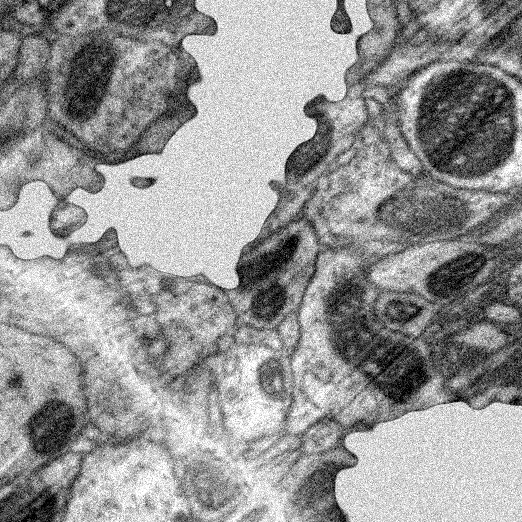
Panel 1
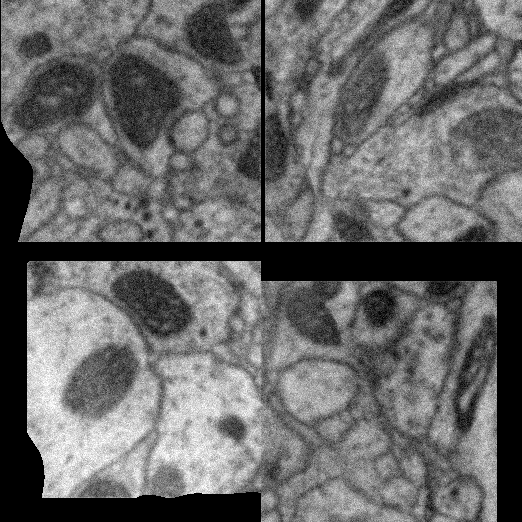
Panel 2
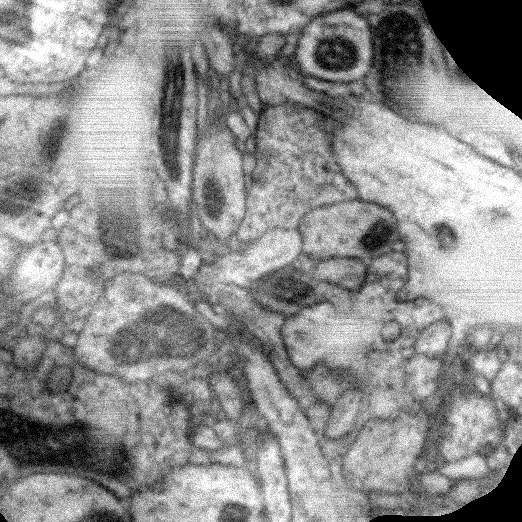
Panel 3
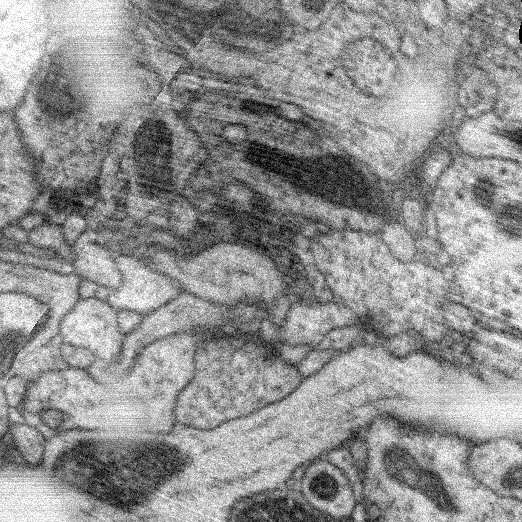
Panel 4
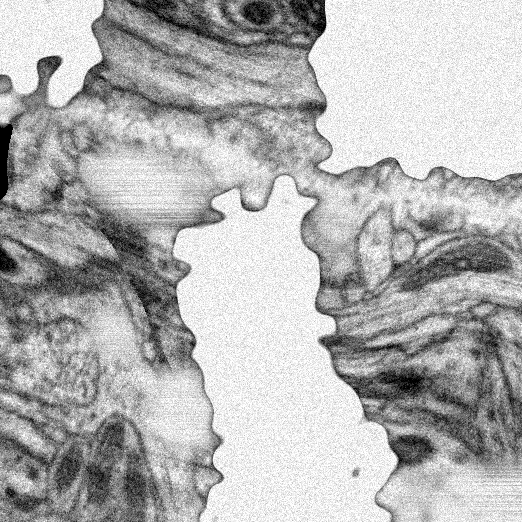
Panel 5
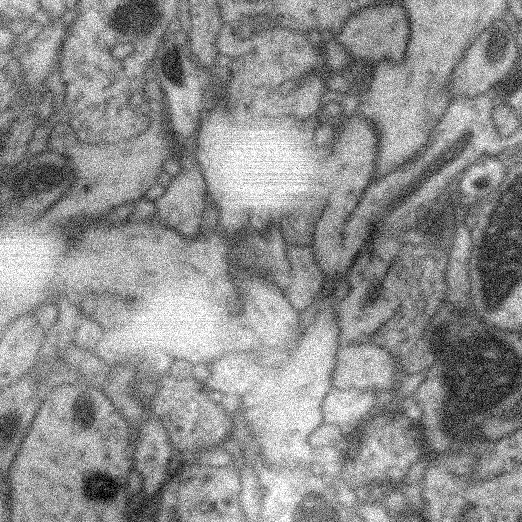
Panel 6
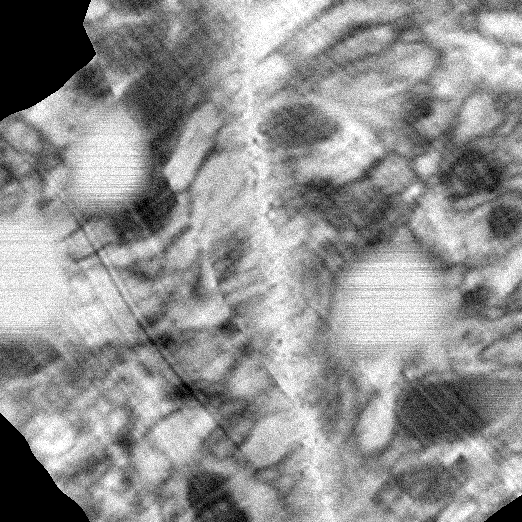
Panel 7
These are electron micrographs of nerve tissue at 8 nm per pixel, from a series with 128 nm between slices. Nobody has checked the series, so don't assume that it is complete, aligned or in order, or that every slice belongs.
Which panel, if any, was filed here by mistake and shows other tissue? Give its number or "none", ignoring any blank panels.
7

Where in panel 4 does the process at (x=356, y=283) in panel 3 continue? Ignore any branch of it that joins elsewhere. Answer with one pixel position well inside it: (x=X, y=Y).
(x=185, y=314)

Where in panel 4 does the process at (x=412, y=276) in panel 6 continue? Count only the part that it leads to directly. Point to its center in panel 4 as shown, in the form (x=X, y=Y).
(x=234, y=380)

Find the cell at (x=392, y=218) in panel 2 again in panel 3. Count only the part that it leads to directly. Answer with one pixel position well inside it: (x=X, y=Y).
(x=277, y=248)

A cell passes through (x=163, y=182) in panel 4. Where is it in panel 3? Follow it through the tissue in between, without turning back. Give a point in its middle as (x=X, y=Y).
(x=138, y=327)

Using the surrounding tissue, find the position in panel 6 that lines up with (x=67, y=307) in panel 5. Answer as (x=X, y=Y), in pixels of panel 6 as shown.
(x=163, y=101)

